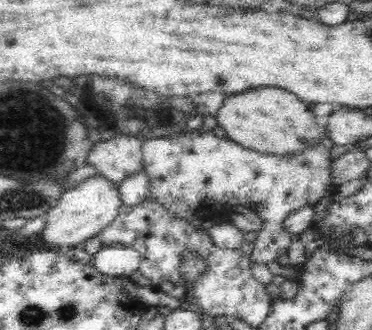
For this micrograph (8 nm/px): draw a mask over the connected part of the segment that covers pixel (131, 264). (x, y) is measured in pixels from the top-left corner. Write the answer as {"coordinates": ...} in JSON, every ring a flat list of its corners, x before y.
{"coordinates":[[120,243,104,246,93,256,96,270,112,278,129,279,141,265,140,253]]}

